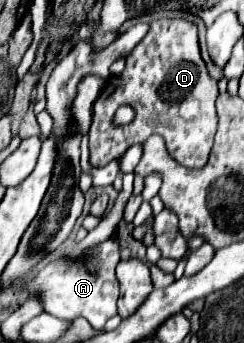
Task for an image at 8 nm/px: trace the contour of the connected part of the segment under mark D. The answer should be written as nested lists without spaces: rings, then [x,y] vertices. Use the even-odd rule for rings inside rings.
[[[158,19],[150,23],[148,35],[132,49],[126,59],[126,67],[120,75],[112,75],[100,97],[94,103],[94,117],[90,127],[90,163],[96,167],[108,165],[112,159],[124,155],[124,151],[136,143],[144,143],[150,135],[164,137],[170,155],[186,167],[202,167],[208,161],[214,135],[216,135],[216,109],[214,101],[218,97],[218,83],[208,75],[208,67],[200,55],[198,29],[186,19]],[[120,105],[130,105],[134,109],[134,121],[128,125],[114,125],[114,115]]]

